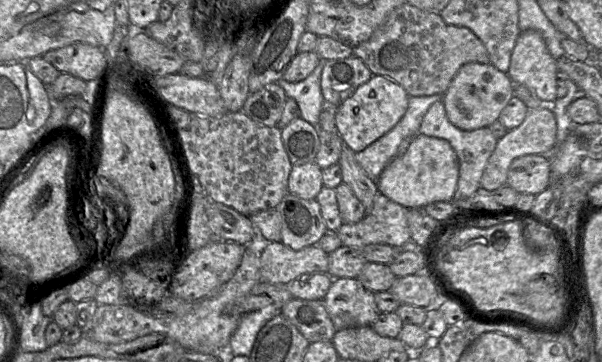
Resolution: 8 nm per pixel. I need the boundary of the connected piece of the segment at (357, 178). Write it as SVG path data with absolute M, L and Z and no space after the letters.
M344 144L339 159L342 181L347 184L363 204L366 214L372 211L374 198L378 194L376 180L372 180L358 165L355 152Z

